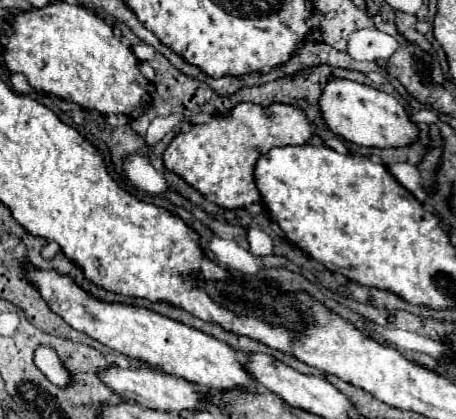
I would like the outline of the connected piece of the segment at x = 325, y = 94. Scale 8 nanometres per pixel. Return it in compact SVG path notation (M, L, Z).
M331 77L317 99L319 111L327 123L327 127L343 137L345 141L363 145L363 147L403 147L411 145L417 137L417 127L407 117L403 105L389 93L383 93L375 87Z

